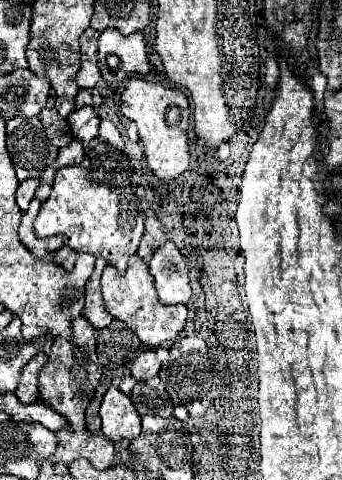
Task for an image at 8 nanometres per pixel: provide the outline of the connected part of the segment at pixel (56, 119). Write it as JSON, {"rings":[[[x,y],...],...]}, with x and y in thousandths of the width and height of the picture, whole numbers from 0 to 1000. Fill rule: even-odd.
{"rings":[[[143,200],[137,221],[114,238],[114,250],[120,250],[120,258],[126,258],[126,267],[132,267],[132,275],[137,275],[137,283],[143,283],[155,304],[190,308],[190,304],[208,300],[208,292],[213,292],[208,267],[196,258],[196,250],[173,242],[173,233],[161,225],[161,204],[155,200]]]}

